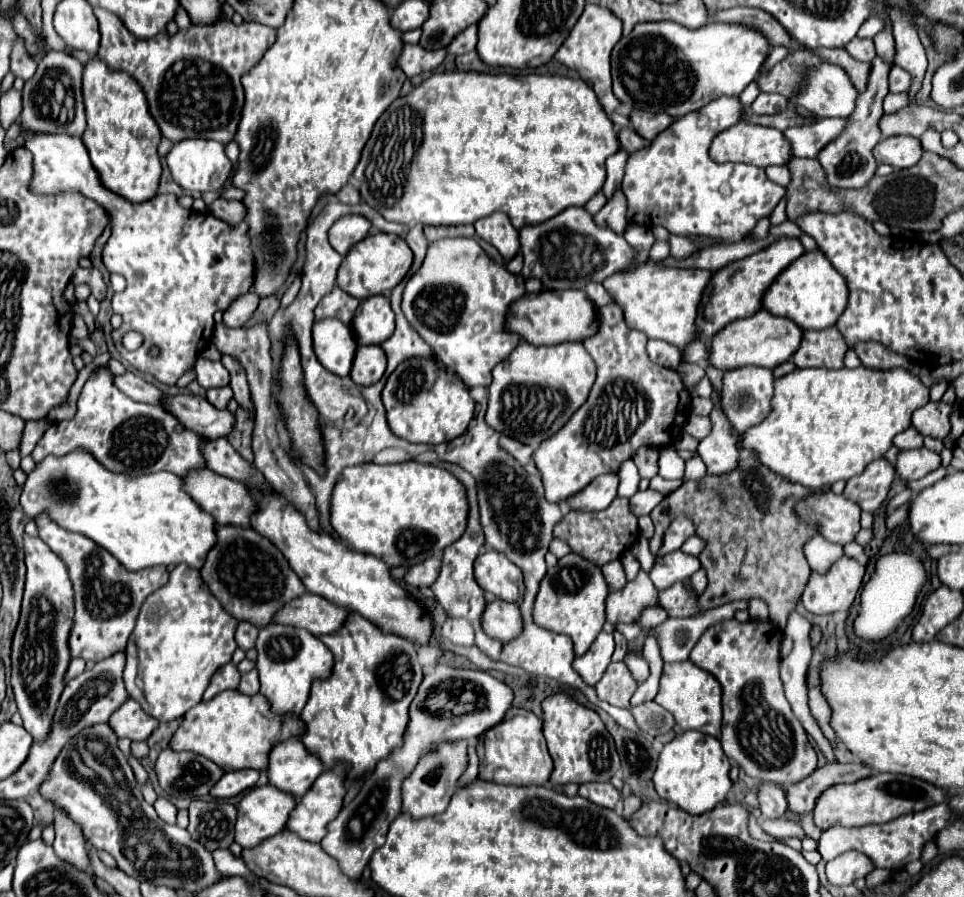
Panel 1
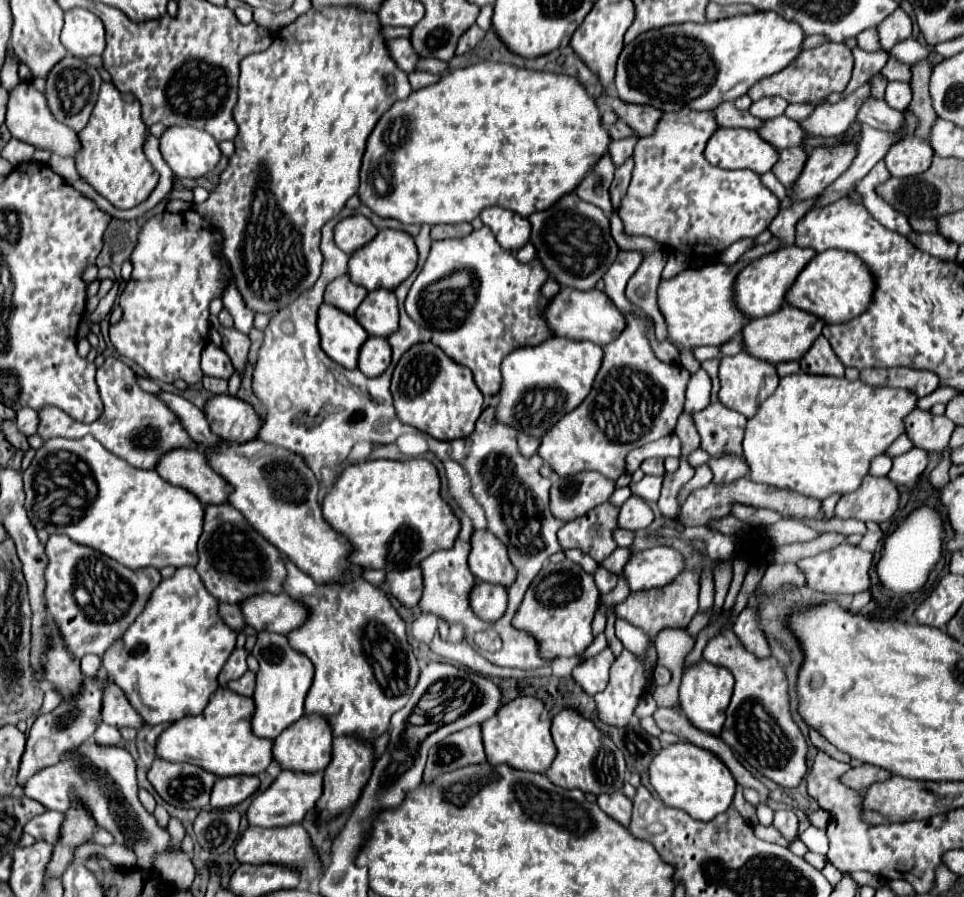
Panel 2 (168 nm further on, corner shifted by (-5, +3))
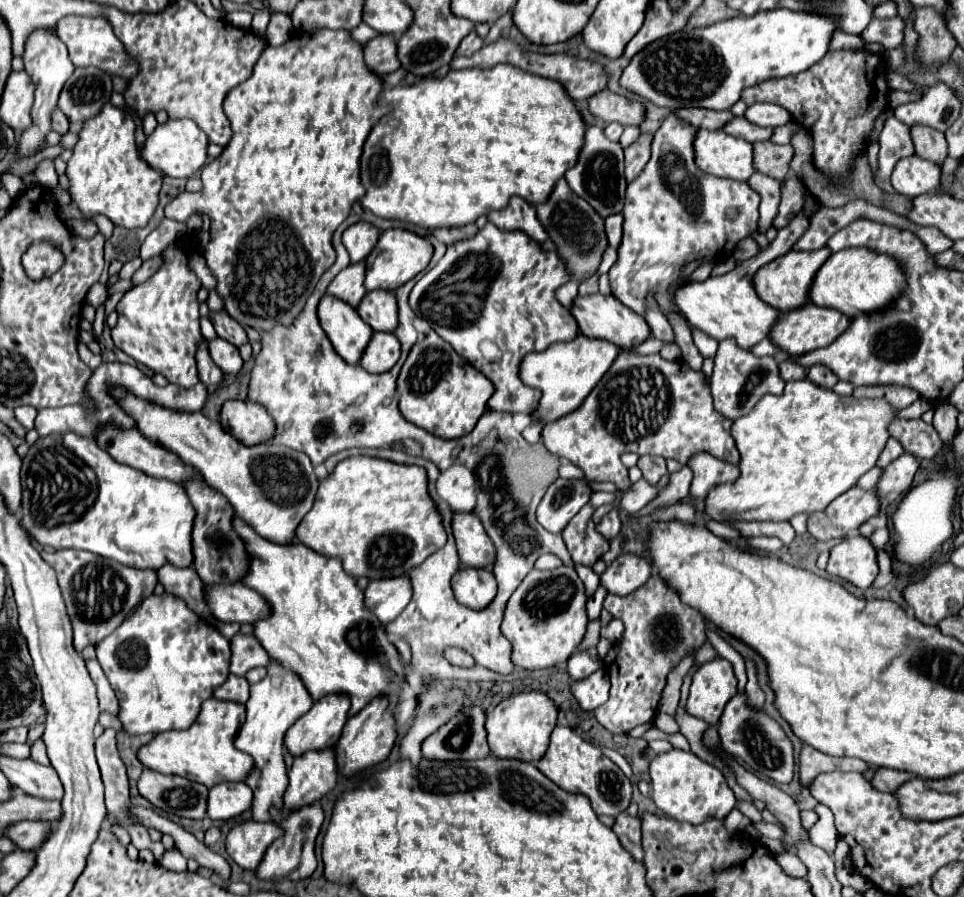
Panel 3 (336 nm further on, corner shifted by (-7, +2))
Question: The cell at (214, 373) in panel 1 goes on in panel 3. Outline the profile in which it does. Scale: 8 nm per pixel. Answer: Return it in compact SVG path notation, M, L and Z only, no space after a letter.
M214 338L208 342L208 348L210 348L210 356L212 360L216 362L216 366L222 370L222 372L232 372L232 374L238 374L242 370L242 358L238 354L238 348L234 344L228 344L226 340L222 338Z

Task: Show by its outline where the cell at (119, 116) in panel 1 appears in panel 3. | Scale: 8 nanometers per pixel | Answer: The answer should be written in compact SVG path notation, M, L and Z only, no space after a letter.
M106 104L102 112L96 118L90 118L84 122L84 128L80 132L80 140L72 150L72 158L68 160L66 176L68 176L68 192L72 196L72 204L80 210L80 214L86 220L92 220L98 214L104 214L110 218L114 226L120 228L144 228L148 220L152 218L156 206L158 206L158 192L162 186L162 174L154 168L150 168L144 160L138 156L138 148L134 142L134 130L136 124L128 112L122 112L114 108L112 104Z

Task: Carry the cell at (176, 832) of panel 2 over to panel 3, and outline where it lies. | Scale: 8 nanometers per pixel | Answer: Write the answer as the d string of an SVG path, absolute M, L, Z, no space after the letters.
M178 848L166 850L166 852L164 852L164 858L160 860L160 864L162 864L164 868L168 868L168 870L178 870L178 872L186 870L186 858L178 852Z

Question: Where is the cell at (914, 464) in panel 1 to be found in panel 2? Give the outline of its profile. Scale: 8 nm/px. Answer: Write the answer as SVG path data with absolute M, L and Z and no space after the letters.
M914 447L908 453L894 457L892 461L894 461L894 465L892 465L890 473L888 473L890 481L894 485L910 485L910 483L918 481L918 477L926 469L928 455L926 455L926 451Z

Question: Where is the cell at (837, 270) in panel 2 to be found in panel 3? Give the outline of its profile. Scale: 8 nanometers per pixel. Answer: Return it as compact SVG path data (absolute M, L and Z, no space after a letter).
M848 248L834 252L826 264L816 274L816 280L812 284L810 298L818 306L830 306L840 312L844 312L850 318L856 318L860 314L878 312L880 308L886 308L904 292L904 272L892 256L884 256L866 248Z

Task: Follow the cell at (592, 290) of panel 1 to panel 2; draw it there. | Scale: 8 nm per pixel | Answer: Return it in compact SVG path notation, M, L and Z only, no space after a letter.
M666 249L644 251L644 257L646 257L644 263L628 281L626 297L632 305L636 305L638 309L642 309L646 315L650 315L654 319L656 339L664 341L666 339L666 327L664 327L662 313L658 311L658 305L656 305L656 289L658 289L660 273L666 265Z

